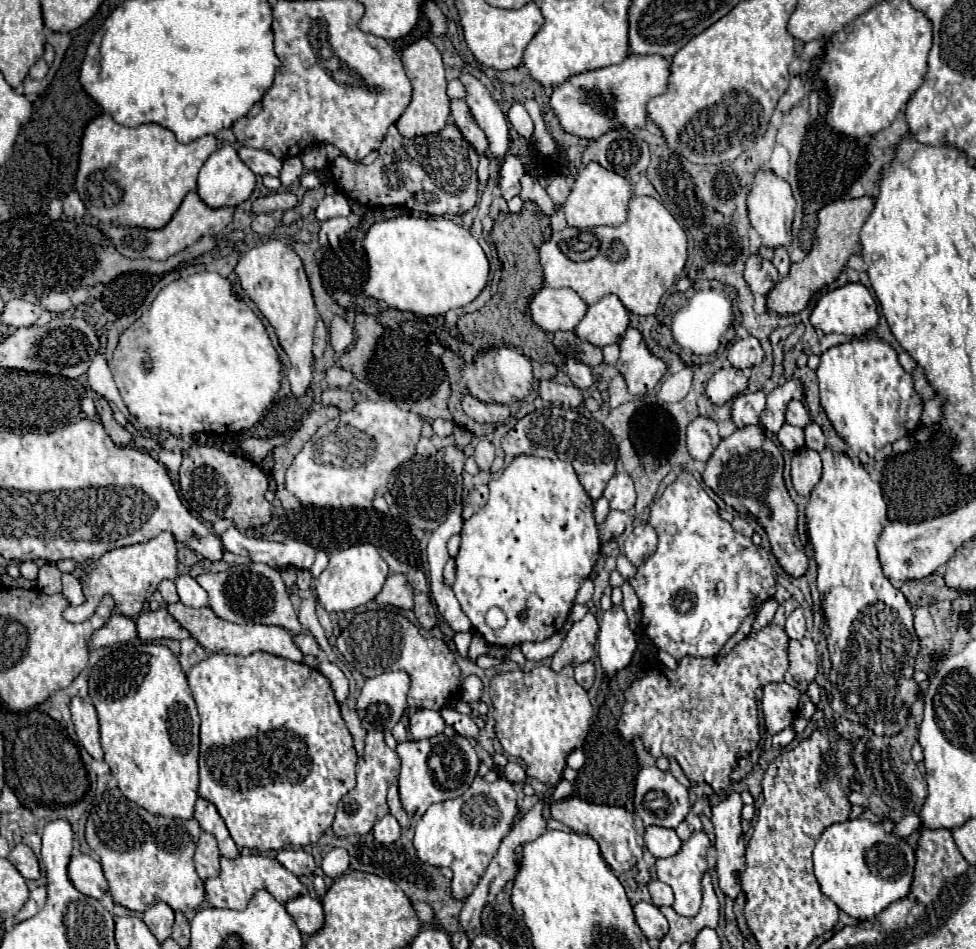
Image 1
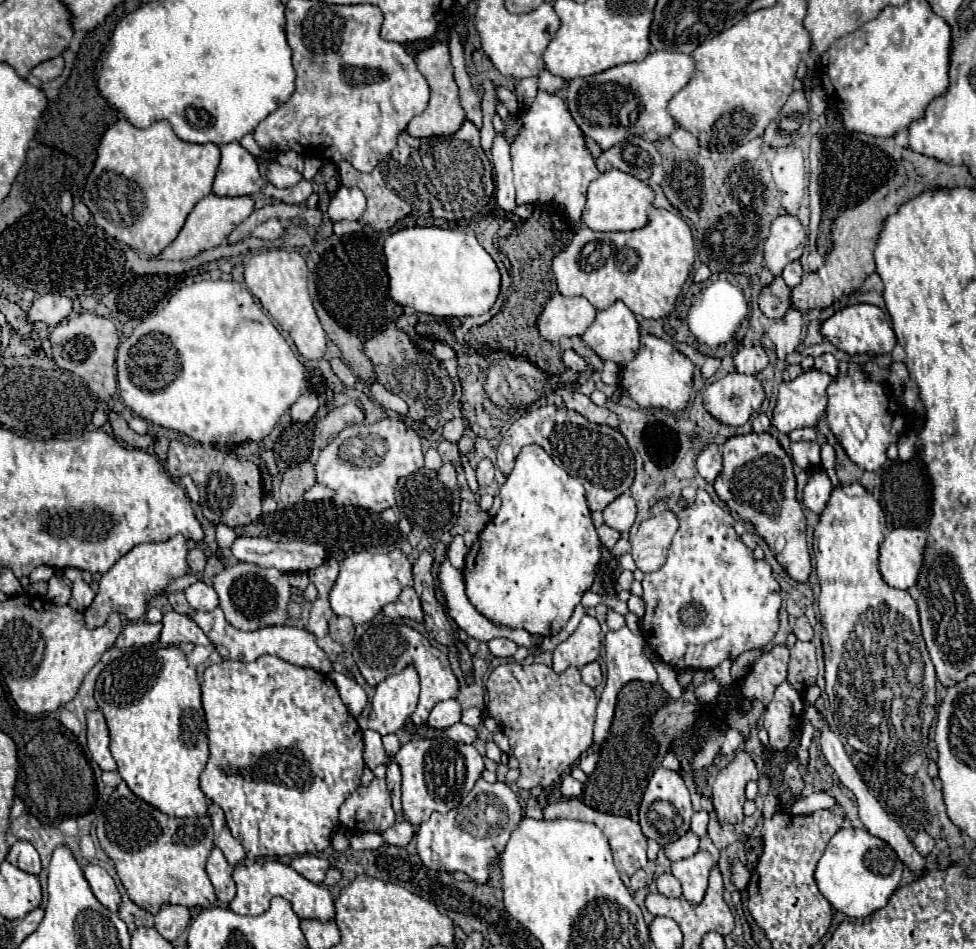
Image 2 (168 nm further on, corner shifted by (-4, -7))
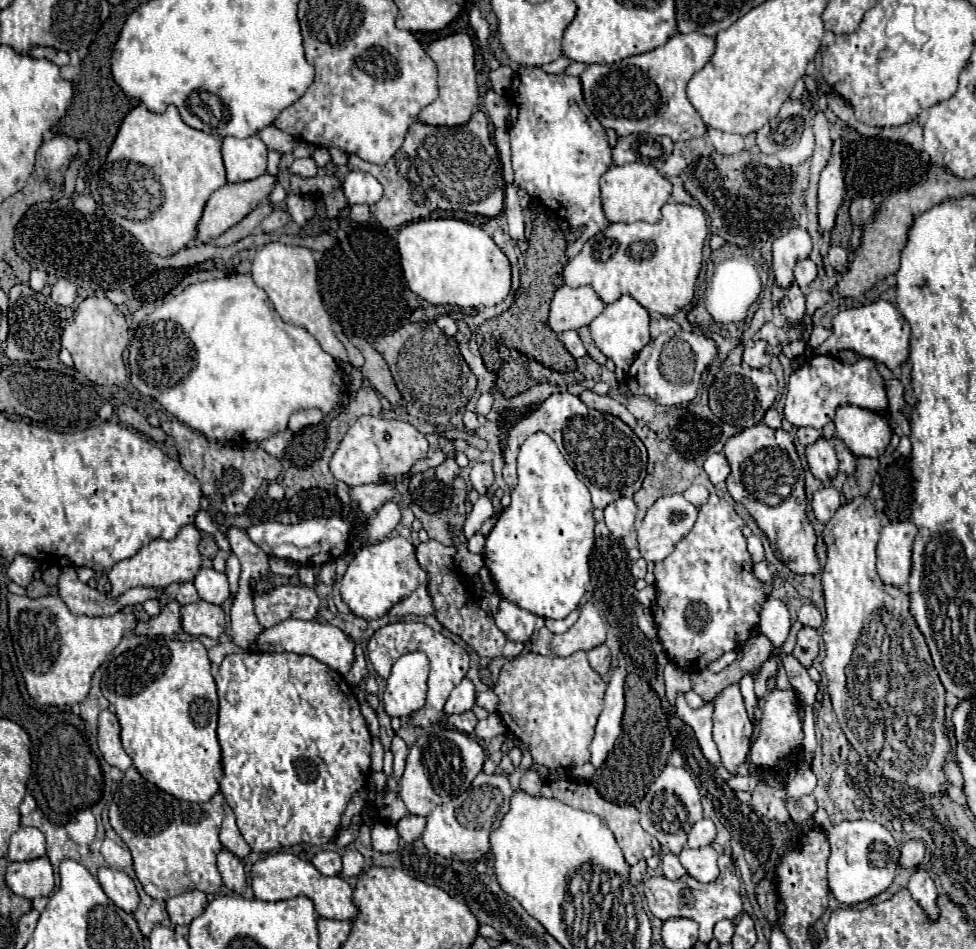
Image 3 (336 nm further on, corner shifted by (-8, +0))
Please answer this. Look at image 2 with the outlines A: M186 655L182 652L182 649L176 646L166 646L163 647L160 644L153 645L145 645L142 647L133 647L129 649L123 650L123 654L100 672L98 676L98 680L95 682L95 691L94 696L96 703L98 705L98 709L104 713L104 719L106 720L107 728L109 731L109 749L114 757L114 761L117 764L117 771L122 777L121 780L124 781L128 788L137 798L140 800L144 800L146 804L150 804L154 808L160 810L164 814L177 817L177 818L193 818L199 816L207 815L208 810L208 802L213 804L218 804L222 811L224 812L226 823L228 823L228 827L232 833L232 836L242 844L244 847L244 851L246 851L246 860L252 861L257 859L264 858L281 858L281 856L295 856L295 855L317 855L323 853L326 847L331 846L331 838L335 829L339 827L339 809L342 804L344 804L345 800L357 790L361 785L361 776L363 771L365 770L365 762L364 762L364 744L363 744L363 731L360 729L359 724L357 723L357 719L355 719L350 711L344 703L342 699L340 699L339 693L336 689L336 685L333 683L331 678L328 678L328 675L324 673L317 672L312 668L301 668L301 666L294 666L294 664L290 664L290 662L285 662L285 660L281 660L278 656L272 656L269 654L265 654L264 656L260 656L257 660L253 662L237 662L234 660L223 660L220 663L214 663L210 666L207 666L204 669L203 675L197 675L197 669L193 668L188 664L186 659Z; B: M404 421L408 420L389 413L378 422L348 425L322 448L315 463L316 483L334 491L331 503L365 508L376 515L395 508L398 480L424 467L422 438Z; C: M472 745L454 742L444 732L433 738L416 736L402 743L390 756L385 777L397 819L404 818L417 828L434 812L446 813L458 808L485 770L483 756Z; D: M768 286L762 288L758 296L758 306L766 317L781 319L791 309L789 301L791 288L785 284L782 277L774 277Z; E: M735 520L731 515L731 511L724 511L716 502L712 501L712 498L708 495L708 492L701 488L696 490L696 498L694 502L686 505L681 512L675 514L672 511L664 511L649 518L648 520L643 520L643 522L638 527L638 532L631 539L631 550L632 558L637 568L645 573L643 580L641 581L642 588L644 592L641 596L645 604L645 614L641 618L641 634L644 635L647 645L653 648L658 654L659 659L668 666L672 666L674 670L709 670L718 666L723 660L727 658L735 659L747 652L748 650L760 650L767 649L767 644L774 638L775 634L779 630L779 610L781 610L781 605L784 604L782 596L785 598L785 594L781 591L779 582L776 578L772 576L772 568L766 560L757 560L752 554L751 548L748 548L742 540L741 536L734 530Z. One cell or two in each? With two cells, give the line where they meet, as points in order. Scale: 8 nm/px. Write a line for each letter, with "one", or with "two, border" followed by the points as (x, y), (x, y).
A: two, border (200, 676), (200, 700), (206, 724), (208, 759), (199, 775), (199, 786), (208, 801)
B: one
C: two, border (391, 762), (393, 761), (400, 771), (399, 789), (403, 817)
D: one
E: two, border (675, 514), (677, 528), (671, 539), (664, 563), (657, 569), (645, 573)

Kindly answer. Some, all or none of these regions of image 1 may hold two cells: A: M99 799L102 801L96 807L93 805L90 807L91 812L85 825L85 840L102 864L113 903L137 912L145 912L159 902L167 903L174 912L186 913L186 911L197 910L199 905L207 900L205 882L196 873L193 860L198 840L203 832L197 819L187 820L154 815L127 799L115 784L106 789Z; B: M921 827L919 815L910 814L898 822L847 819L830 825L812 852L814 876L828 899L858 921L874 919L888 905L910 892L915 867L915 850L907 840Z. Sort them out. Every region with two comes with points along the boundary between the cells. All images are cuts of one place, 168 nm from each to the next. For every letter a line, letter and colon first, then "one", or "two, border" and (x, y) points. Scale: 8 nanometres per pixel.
A: one
B: two, border (893, 822), (891, 831), (904, 840)

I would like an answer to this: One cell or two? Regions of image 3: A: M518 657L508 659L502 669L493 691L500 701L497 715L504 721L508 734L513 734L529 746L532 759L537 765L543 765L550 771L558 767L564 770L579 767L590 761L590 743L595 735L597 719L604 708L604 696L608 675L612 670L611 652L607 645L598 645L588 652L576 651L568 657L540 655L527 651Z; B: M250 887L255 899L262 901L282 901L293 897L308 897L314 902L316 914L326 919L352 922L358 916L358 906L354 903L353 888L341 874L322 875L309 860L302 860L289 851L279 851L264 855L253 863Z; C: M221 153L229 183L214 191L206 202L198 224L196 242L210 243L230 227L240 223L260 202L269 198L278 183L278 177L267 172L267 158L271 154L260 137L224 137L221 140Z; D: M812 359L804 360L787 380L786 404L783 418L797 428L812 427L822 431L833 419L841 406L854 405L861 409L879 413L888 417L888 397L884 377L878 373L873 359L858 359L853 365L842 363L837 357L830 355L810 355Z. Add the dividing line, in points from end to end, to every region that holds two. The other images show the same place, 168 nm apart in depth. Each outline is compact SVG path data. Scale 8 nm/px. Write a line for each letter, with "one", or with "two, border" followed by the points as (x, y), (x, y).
A: two, border (587, 652), (586, 658), (589, 664), (600, 675), (605, 677)
B: one
C: two, border (267, 172), (248, 180), (229, 183)
D: one

